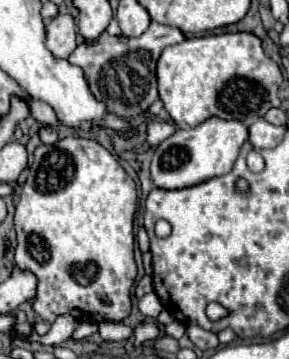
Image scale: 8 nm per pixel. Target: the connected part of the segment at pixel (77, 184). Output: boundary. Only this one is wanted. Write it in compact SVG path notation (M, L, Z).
M66 137L54 145L34 149L34 161L24 189L16 203L16 265L32 269L38 277L34 311L44 321L52 323L60 313L72 313L78 319L86 313L98 321L122 321L130 315L130 291L136 279L134 263L134 213L136 213L136 183L112 157L108 149L92 139Z

